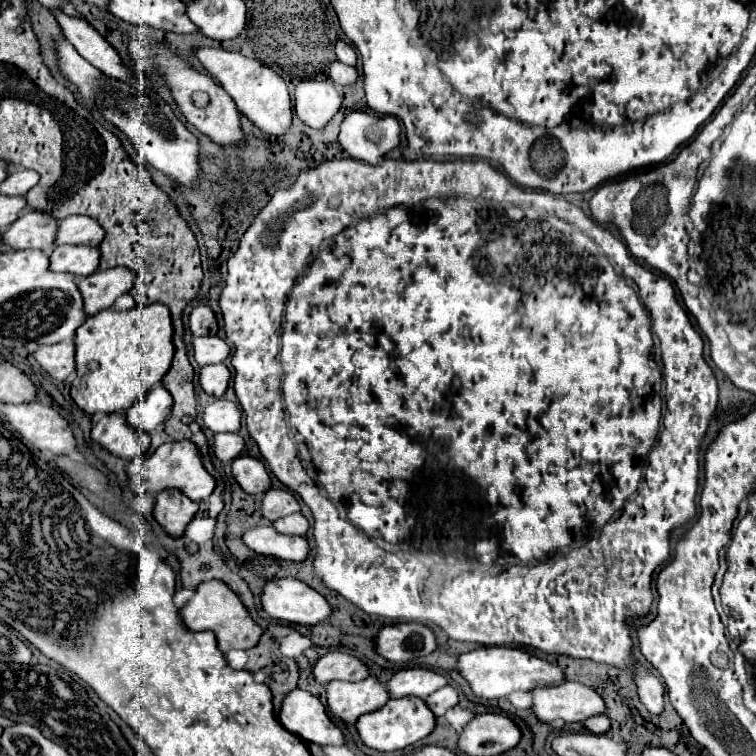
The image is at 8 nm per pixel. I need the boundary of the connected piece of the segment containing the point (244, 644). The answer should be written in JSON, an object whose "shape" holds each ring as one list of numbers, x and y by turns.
{"shape":[[219,580,201,582,197,586,193,598,181,608,179,616,183,620,183,626,193,632,203,632,203,630,213,632,217,638,217,648,223,654,227,654,231,648,249,650,259,642,259,636,261,636,261,628,251,620,251,616,243,608,243,602,239,600,239,596,233,590,229,590,227,584,223,584]]}

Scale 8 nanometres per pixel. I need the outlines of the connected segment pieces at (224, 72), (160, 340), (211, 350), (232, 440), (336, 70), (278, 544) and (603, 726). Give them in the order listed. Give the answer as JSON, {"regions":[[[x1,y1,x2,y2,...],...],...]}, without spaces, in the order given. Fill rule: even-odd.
{"regions":[[[197,48,195,56,203,64,203,68,229,92,229,96,237,104,237,110,245,114,255,126,273,136,281,136,289,130,293,116,291,98,285,82,277,72,253,58,245,58,239,52,229,52,223,48]],[[149,304,145,308,133,308,127,312,115,312,111,308,87,318,75,334,75,370,77,376,71,384,73,402,89,416,103,412,125,412,129,410,141,396,145,396,167,372,173,360,173,324,171,314,163,304]],[[201,336,193,338,193,358,199,366,219,364,229,358,229,344,219,336]],[[215,434,213,438,213,452,219,462,229,462,239,456,243,450,243,438,239,434]],[[335,60,329,66,329,78,339,86,353,86,357,80,357,70,353,66,347,66,347,64]],[[273,526,249,528,241,540,247,548,259,554,271,554,283,560,305,560,309,554,309,546,305,538,279,534]],[[599,714,599,716,591,716,587,718,585,722,585,728,591,732,591,734,605,734,609,730,609,718,605,714]]]}

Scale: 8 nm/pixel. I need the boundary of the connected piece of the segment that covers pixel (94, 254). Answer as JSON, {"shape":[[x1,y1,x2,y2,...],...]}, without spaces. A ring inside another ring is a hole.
{"shape":[[57,246,51,254,53,272,69,272,77,278,93,274,99,266,99,248,89,246]]}

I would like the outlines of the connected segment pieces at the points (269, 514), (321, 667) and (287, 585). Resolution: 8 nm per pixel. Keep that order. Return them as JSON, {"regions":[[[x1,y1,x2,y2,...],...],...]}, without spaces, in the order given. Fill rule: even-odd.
{"regions":[[[269,490,269,492,265,492,263,504,261,504,261,516,263,518,273,522,277,518,283,518,283,516,299,512,299,510,301,510,301,506,291,492,287,492,287,490]],[[329,652,317,660,313,666,313,678,317,682,331,682,331,680,345,680,345,682,355,682,363,680,369,676,369,668,357,660,351,654,345,652]],[[295,578,269,580,261,588,261,606,273,620,309,626,327,620,333,612,329,602,319,592]]]}

